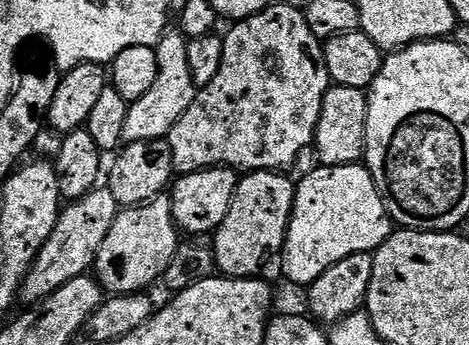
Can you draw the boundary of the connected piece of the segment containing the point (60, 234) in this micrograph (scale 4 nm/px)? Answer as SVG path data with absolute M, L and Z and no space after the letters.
M106 187L91 189L82 199L65 204L60 210L60 222L50 233L50 239L46 239L42 251L38 251L26 279L20 284L19 300L25 301L28 307L39 305L54 295L58 287L70 283L70 279L85 276L95 266L98 247L102 247L110 227L114 227L117 212L114 195Z

